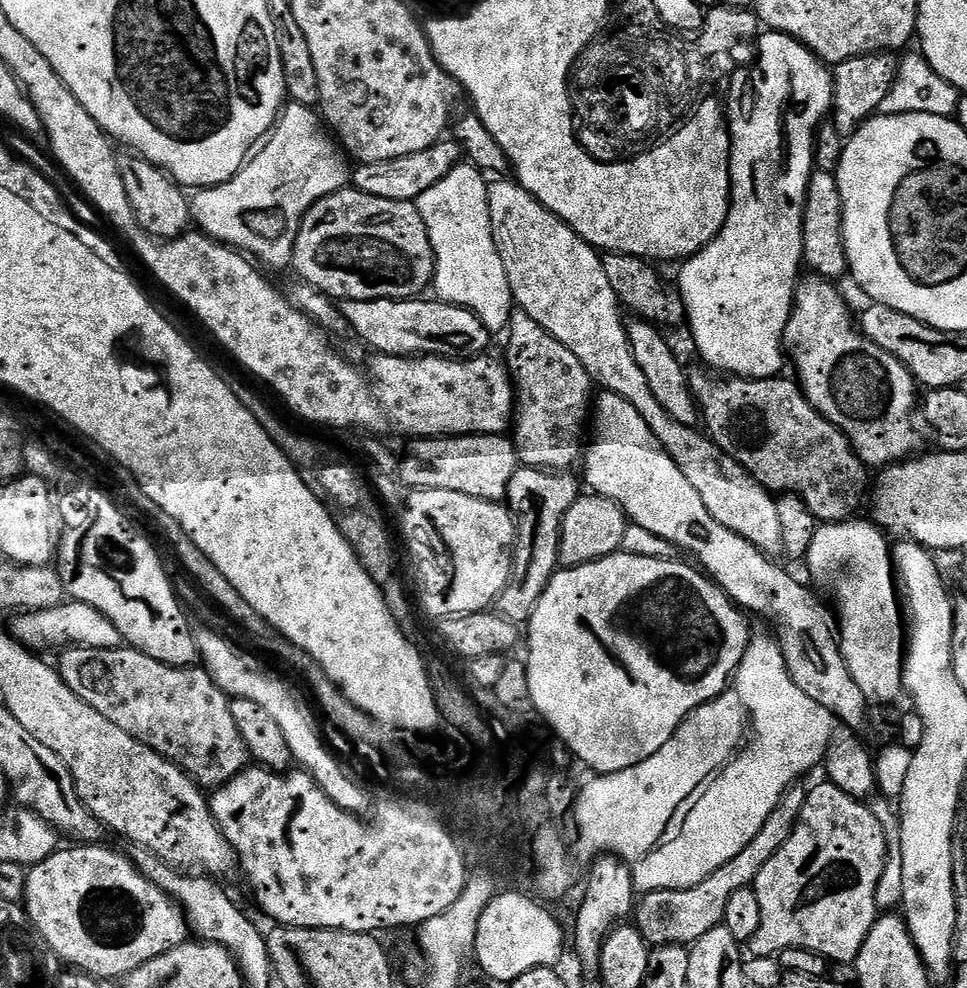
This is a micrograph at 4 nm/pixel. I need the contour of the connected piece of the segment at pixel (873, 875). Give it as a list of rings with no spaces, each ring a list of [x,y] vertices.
[[[821,782],[821,784],[811,785],[808,788],[806,802],[802,806],[802,814],[798,814],[798,822],[794,826],[790,838],[786,838],[786,846],[782,846],[782,850],[778,850],[778,854],[774,854],[774,858],[770,858],[770,862],[766,862],[766,866],[762,866],[762,871],[758,873],[754,887],[758,894],[758,906],[762,909],[762,926],[750,942],[751,955],[776,958],[781,955],[779,952],[784,952],[787,948],[801,948],[804,952],[817,952],[818,955],[829,956],[832,960],[855,961],[856,955],[860,953],[862,942],[866,942],[870,930],[876,925],[878,919],[874,890],[878,890],[878,878],[882,878],[887,864],[888,843],[886,842],[886,834],[882,830],[878,818],[874,818],[871,807],[863,799],[846,794],[842,790],[838,790],[838,786],[833,784]]]

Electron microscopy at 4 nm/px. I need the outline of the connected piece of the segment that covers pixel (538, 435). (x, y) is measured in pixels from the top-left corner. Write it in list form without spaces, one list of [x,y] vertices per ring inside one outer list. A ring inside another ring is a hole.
[[[522,311],[515,313],[508,336],[508,375],[516,389],[516,410],[514,413],[514,443],[521,461],[529,468],[547,468],[549,470],[568,470],[572,463],[582,456],[582,445],[586,440],[586,429],[590,424],[590,409],[594,404],[594,385],[586,366],[578,362],[574,350],[566,350],[558,338],[554,338],[538,322],[534,322]]]

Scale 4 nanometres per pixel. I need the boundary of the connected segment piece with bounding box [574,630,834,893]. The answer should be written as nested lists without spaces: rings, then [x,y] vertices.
[[[762,630],[753,631],[749,635],[746,654],[743,655],[742,662],[736,668],[730,686],[725,688],[716,699],[708,704],[703,704],[701,708],[695,708],[678,726],[678,730],[670,738],[670,742],[666,742],[666,746],[662,746],[662,750],[658,750],[658,754],[646,758],[646,762],[638,762],[638,766],[597,775],[592,778],[596,780],[590,781],[583,791],[582,789],[579,791],[574,801],[574,813],[576,812],[577,818],[580,819],[580,840],[590,851],[594,852],[592,854],[621,856],[627,864],[632,866],[632,877],[641,893],[651,892],[657,888],[698,886],[698,882],[702,882],[710,874],[714,874],[714,870],[718,870],[718,866],[726,866],[726,862],[730,862],[730,858],[734,858],[734,854],[739,854],[750,843],[750,838],[754,838],[754,834],[758,834],[758,830],[762,830],[762,822],[766,822],[766,818],[770,818],[770,810],[777,808],[785,792],[790,786],[797,783],[796,776],[806,775],[815,764],[817,767],[823,761],[828,752],[828,745],[832,743],[833,731],[834,724],[826,706],[818,706],[818,702],[814,702],[814,698],[806,698],[802,694],[802,690],[798,690],[794,686],[794,680],[786,666],[779,641],[769,631],[768,633]]]

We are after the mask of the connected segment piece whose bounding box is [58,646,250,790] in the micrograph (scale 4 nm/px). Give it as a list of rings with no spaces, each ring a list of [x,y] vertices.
[[[69,646],[63,649],[59,656],[60,677],[68,683],[70,690],[74,690],[74,694],[78,694],[90,706],[94,706],[94,710],[98,710],[102,718],[110,718],[114,726],[126,730],[126,734],[138,738],[138,742],[150,746],[150,750],[162,754],[162,758],[178,765],[205,789],[215,790],[249,767],[248,747],[242,734],[238,732],[237,723],[234,722],[229,693],[216,685],[211,671],[203,667],[200,669],[200,666],[175,668],[158,662],[131,646],[118,648]]]

